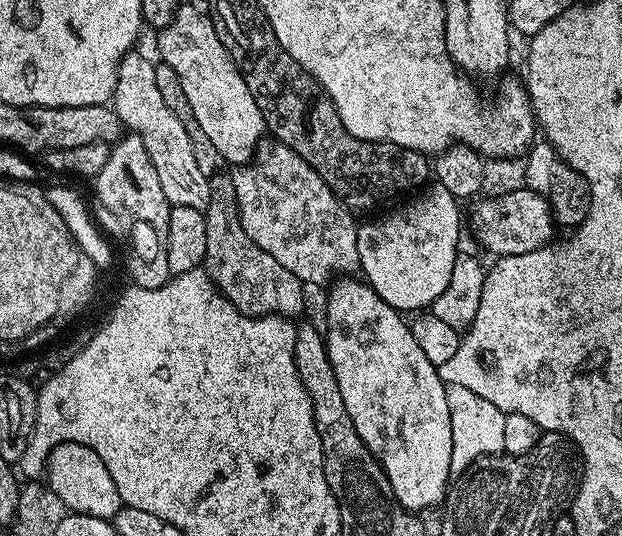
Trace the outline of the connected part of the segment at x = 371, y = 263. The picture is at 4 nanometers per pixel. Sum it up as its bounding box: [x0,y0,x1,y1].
[358,186,464,312]

